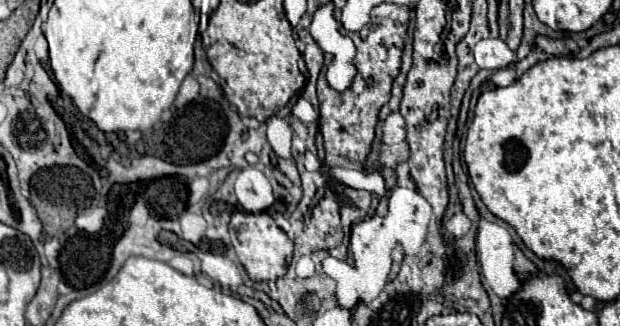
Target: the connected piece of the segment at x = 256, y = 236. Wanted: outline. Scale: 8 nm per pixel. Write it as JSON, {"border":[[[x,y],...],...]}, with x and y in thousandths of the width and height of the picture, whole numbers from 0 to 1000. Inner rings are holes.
{"border":[[[377,647],[371,672],[371,733],[406,862],[445,862],[448,850],[461,844],[465,807],[471,794],[471,739],[432,653],[403,660],[397,647]]]}

